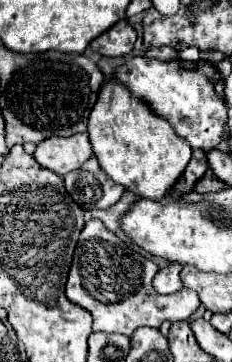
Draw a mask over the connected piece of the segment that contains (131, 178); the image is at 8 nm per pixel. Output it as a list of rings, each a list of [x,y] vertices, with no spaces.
[[[112,79],[102,85],[98,103],[90,113],[88,135],[100,167],[134,195],[152,201],[162,201],[170,193],[192,157],[190,145],[186,139],[174,135],[170,123],[154,119],[154,115],[130,95],[130,91],[118,87]]]

